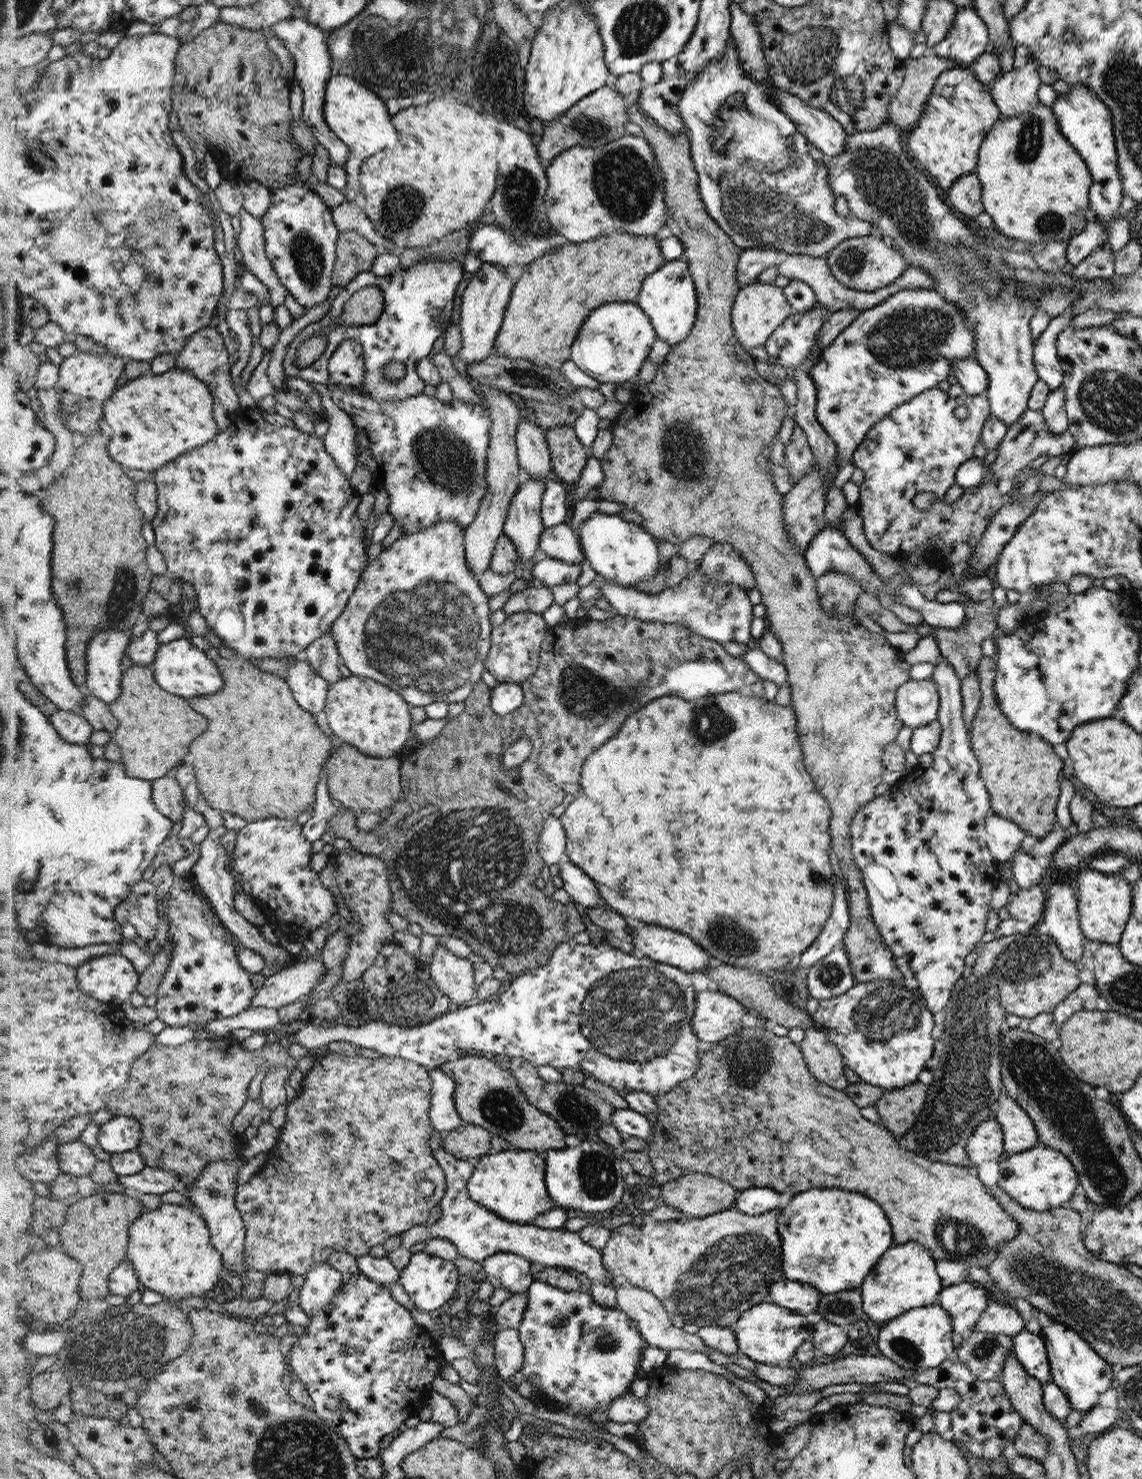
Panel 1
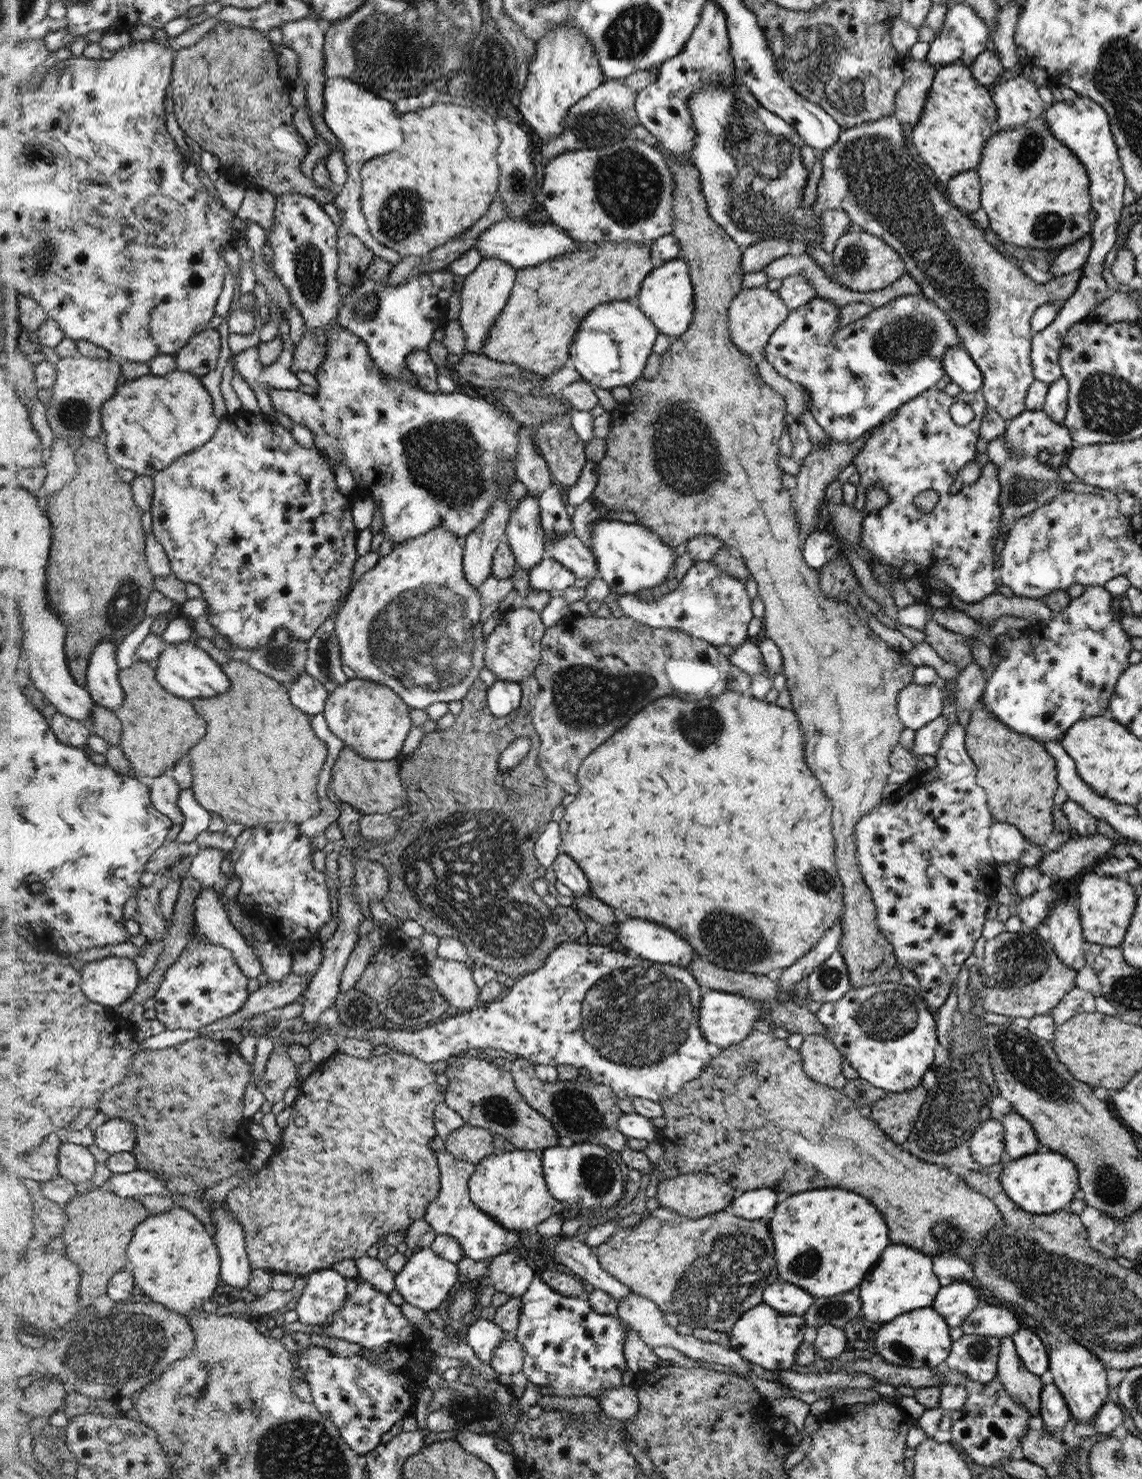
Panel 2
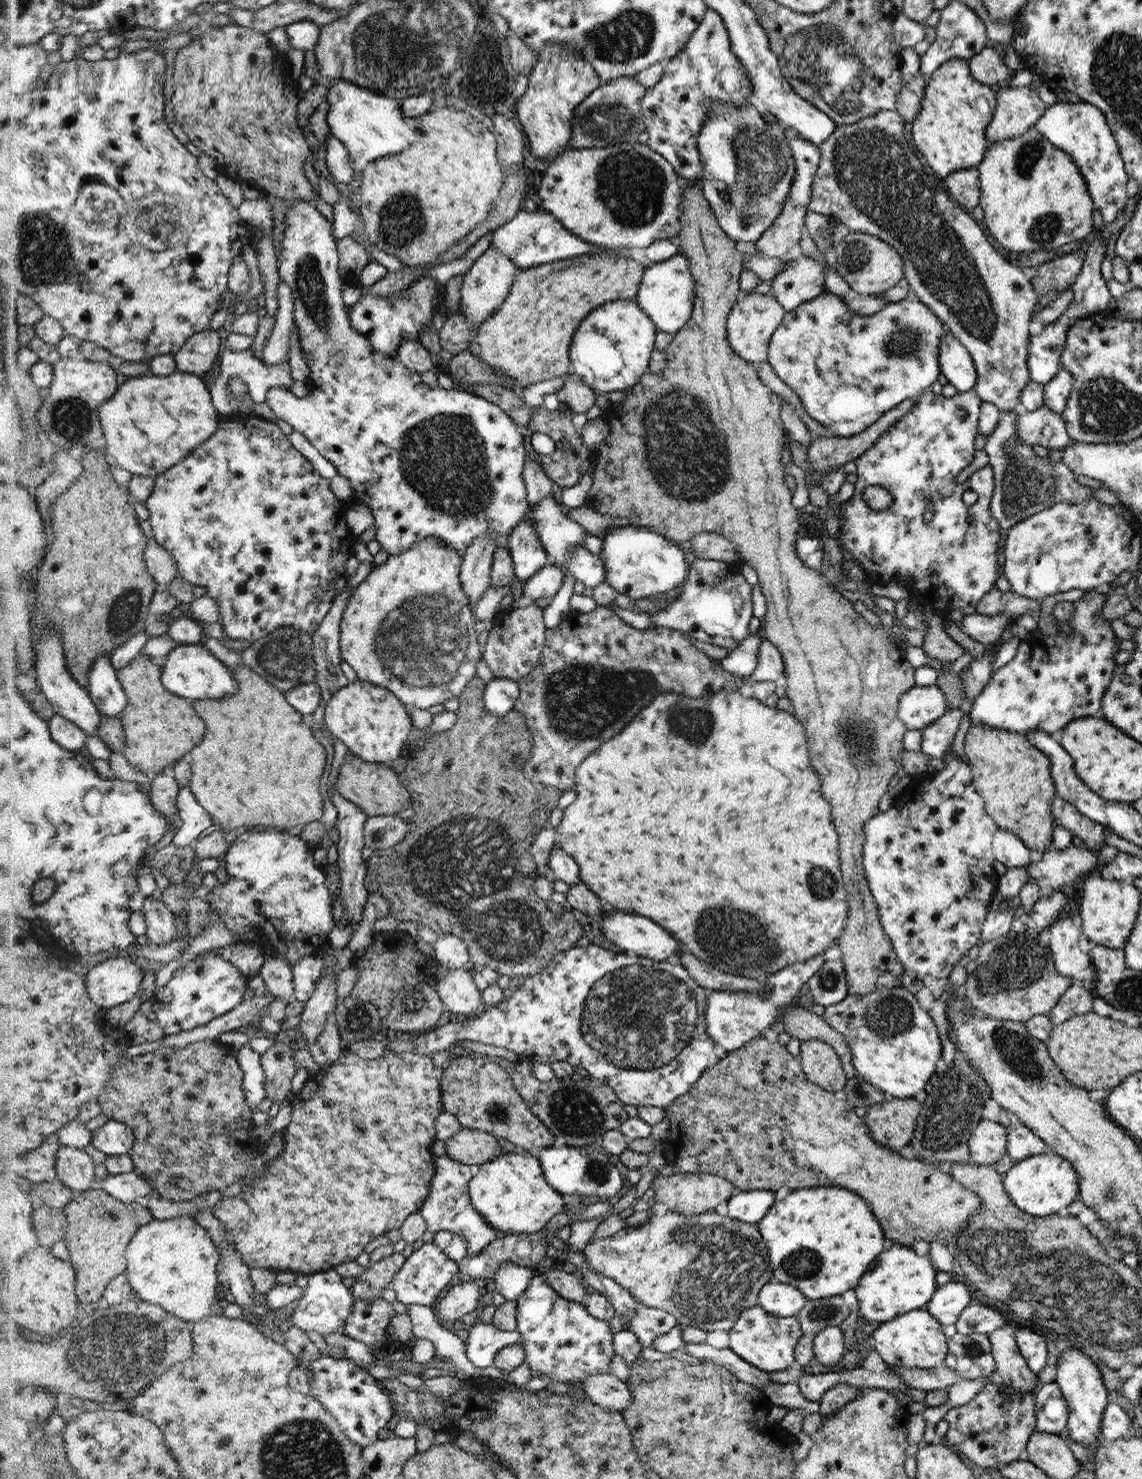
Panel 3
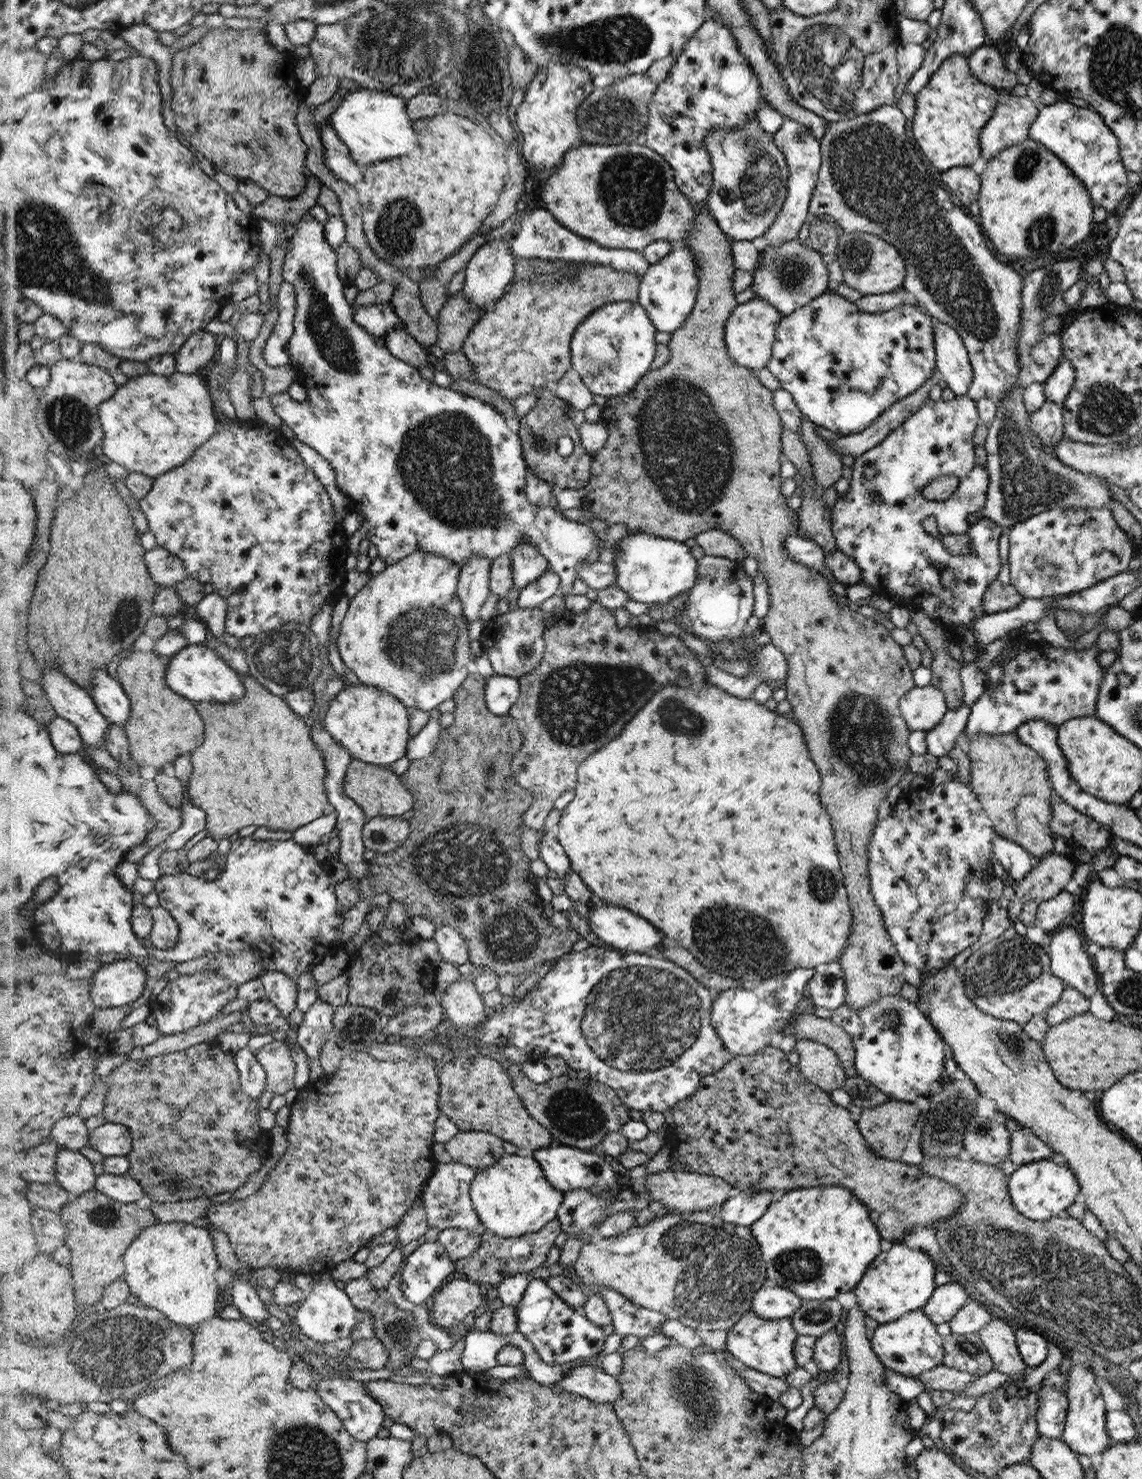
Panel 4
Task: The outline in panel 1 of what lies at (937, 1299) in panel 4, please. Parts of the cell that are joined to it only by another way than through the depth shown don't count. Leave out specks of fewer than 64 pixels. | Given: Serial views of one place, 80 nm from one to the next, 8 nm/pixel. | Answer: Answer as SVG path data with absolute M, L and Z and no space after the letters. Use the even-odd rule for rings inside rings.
M962 1283L942 1290L940 1306L951 1316L953 1332L965 1337L974 1332L973 1328L983 1310L995 1300L993 1291L970 1283Z

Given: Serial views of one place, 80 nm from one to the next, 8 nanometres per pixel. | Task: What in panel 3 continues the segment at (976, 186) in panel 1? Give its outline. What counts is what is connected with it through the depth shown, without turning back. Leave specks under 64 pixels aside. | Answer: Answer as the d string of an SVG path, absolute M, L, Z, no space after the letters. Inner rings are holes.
M975 169L958 170L944 179L954 202L966 209L981 204L981 180Z

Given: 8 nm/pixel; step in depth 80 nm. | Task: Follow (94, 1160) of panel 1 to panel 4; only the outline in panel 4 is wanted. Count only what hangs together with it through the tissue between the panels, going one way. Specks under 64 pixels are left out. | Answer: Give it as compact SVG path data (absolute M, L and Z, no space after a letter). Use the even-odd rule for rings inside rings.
M63 1148L58 1156L58 1180L73 1197L97 1189L98 1174L94 1172L94 1162L80 1151Z

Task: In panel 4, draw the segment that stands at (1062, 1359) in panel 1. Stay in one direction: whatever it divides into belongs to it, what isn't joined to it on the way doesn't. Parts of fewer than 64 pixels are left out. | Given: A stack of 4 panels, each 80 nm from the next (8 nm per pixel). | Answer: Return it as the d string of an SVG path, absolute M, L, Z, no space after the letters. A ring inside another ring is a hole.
M1066 1361L1070 1364L1068 1365L1069 1370L1067 1370L1067 1389L1065 1390L1069 1405L1063 1437L1065 1442L1072 1446L1075 1453L1084 1454L1084 1456L1100 1454L1103 1450L1106 1450L1106 1446L1108 1446L1111 1439L1106 1426L1105 1402L1100 1387L1096 1384L1094 1373L1088 1367Z

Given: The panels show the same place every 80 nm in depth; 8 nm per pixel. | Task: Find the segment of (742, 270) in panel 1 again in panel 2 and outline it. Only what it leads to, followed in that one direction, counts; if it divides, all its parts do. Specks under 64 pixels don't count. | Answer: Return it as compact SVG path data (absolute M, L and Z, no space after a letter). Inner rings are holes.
M770 238L769 241L758 242L746 247L745 258L742 261L742 270L746 274L760 272L764 266L772 261L788 255L791 242L784 238Z

